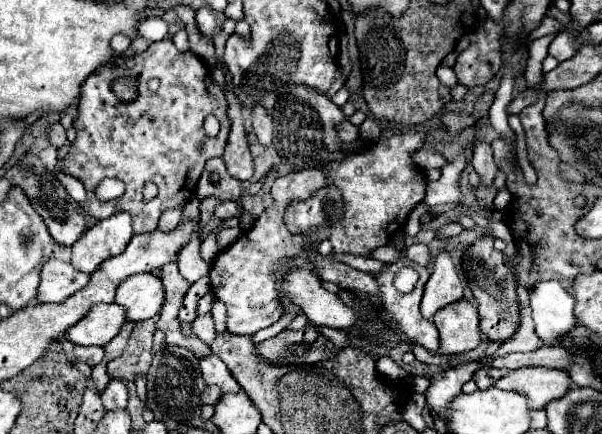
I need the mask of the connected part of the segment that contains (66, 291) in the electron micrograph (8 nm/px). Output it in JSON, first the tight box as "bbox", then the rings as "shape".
{"bbox":[37,260,89,302],"shape":[[[47,260],[41,268],[41,282],[37,288],[39,302],[63,302],[89,282],[89,274],[75,270],[69,262]]]}

